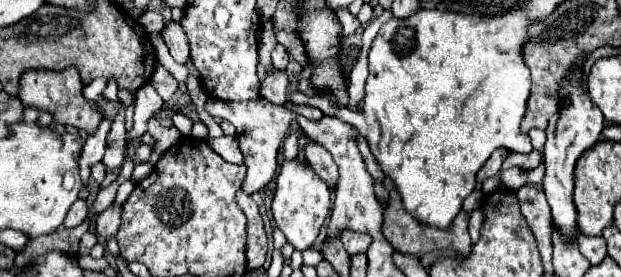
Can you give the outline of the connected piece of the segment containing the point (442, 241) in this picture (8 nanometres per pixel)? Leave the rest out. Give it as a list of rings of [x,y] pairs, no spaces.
[[[396,190],[390,192],[390,200],[388,200],[388,208],[384,212],[384,226],[382,232],[384,236],[390,240],[390,244],[398,250],[398,252],[408,252],[408,254],[416,254],[416,256],[424,256],[430,250],[458,250],[460,256],[468,256],[470,254],[470,236],[468,236],[468,218],[470,214],[460,210],[458,216],[452,220],[452,224],[446,230],[432,230],[426,224],[418,224],[418,220],[414,220],[414,216],[410,216],[404,208],[402,208],[402,198],[398,196]]]

